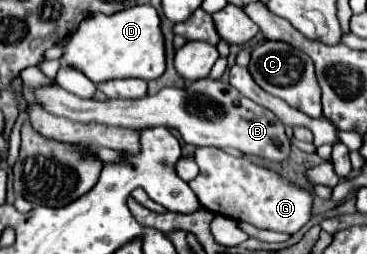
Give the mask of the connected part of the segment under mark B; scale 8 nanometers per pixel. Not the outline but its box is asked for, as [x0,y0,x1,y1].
[33,79,291,161]

